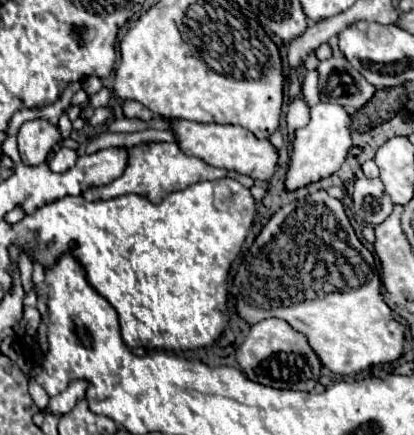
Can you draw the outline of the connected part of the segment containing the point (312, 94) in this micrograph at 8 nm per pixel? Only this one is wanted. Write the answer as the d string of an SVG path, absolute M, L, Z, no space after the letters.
M308 71L306 79L304 79L304 101L308 103L308 107L314 107L314 105L320 103L316 81L318 81L318 73L316 71Z

